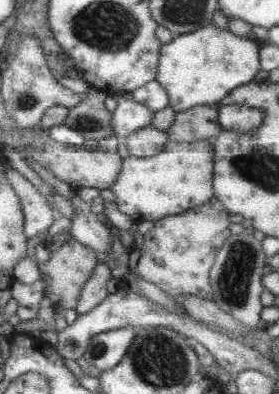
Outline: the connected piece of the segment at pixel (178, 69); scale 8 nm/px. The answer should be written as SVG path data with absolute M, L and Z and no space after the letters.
M208 24L161 44L155 79L166 90L167 106L175 112L198 105L218 106L228 92L251 83L258 74L262 43L255 38L236 37L228 30Z

